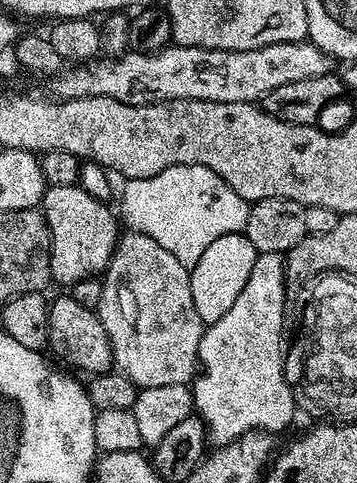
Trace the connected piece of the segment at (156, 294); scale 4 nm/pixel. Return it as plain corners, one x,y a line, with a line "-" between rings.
123,285
101,286
101,301
97,308
101,325
109,333
113,349
115,367
125,377
134,381
142,389
153,385
190,384
194,380
199,366
199,346
205,330
205,324
198,316
193,303
192,290
189,291
129,291

